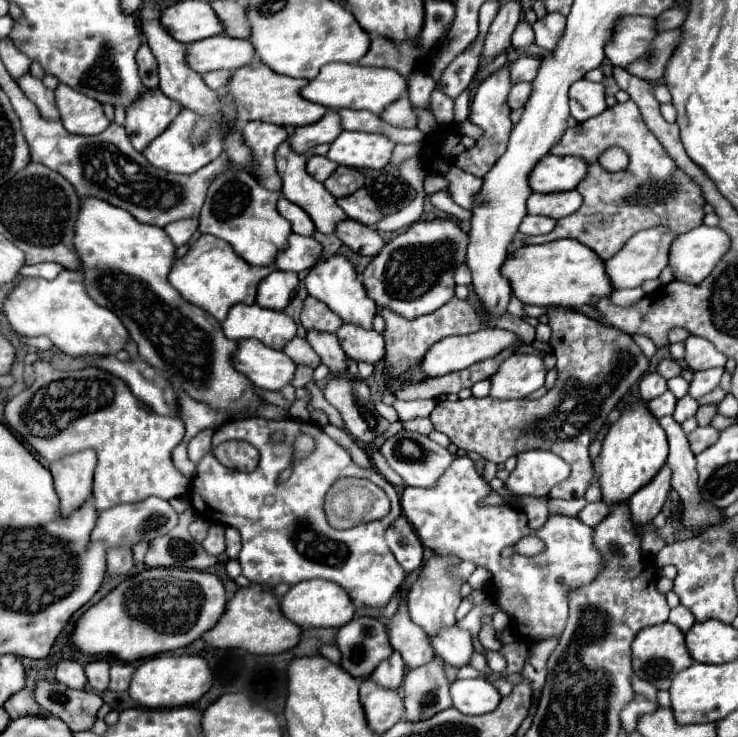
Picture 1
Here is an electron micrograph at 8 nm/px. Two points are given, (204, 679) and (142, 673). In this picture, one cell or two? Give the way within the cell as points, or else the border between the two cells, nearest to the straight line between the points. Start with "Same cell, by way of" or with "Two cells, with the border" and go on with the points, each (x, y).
Same cell, by way of (196, 680), (173, 674), (159, 677)

